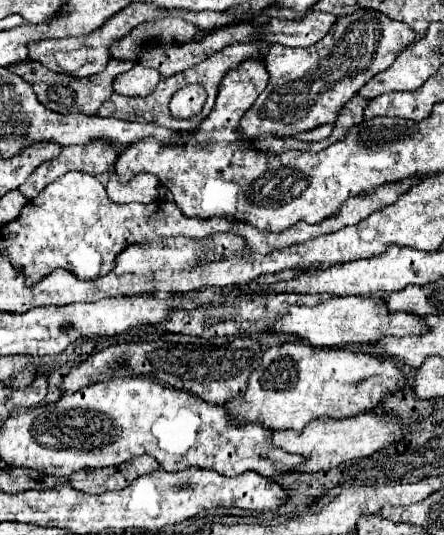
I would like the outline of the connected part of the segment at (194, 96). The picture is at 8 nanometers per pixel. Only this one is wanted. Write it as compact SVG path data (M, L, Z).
M197 84L185 86L183 90L175 92L175 96L171 98L173 118L191 118L191 116L195 116L201 110L205 98L207 98L207 94L205 94L203 86L197 86Z

